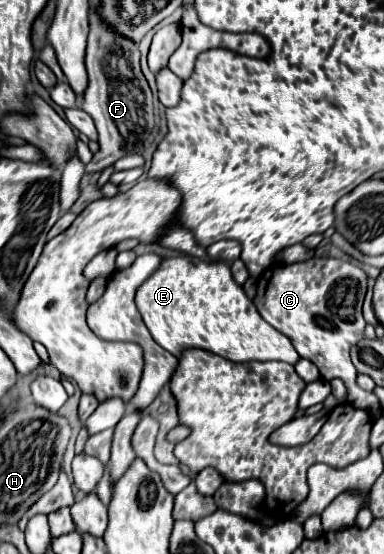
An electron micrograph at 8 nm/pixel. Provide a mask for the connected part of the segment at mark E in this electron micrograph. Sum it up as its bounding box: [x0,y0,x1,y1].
[135,255,299,365]

